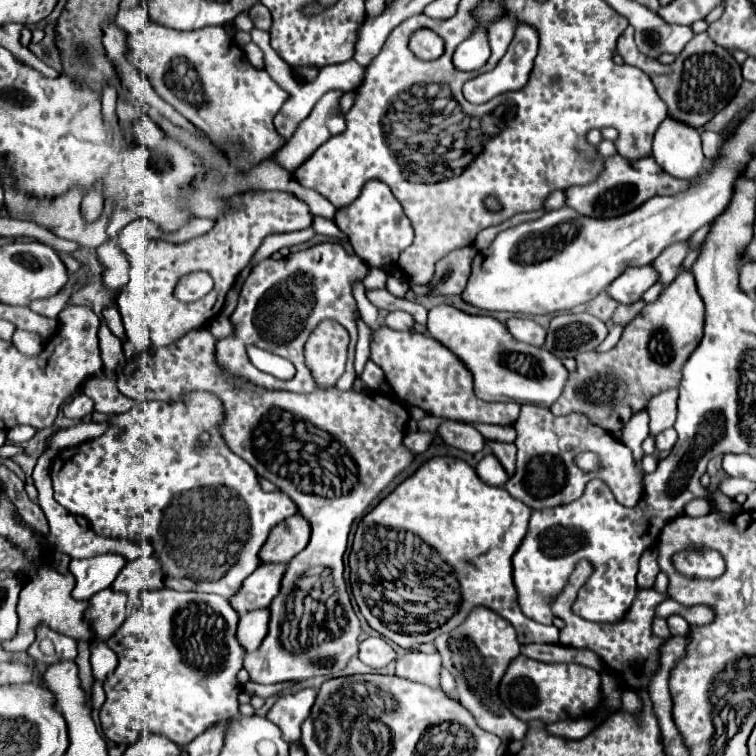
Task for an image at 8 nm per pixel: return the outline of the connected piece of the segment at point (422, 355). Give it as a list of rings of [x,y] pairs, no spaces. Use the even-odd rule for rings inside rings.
[[[387,326],[373,332],[371,360],[385,372],[385,380],[393,392],[409,406],[419,406],[433,416],[461,420],[461,422],[485,422],[509,426],[519,416],[517,402],[483,402],[473,396],[469,368],[441,342],[419,332],[395,332]]]

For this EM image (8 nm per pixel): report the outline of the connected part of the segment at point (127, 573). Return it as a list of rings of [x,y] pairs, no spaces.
[[[141,556],[137,560],[127,562],[111,584],[111,588],[115,592],[127,594],[129,602],[137,600],[143,590],[163,588],[163,572],[159,568],[159,560],[155,560],[155,556]]]

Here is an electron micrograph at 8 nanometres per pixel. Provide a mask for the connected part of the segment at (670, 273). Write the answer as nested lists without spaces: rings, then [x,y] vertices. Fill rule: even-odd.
[[[685,242],[673,244],[667,250],[663,250],[663,254],[651,264],[657,270],[657,274],[659,274],[657,282],[663,284],[663,286],[671,284],[671,280],[677,276],[679,268],[681,268],[685,256],[687,256],[687,244]]]

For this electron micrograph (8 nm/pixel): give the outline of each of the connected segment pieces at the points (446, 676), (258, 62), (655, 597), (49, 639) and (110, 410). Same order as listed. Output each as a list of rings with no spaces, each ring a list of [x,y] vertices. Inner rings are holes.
[[[443,670],[441,672],[441,688],[443,688],[443,692],[447,694],[447,696],[451,696],[451,698],[457,698],[457,690],[455,690],[455,678],[447,672],[447,670]]]
[[[250,42],[245,46],[244,52],[245,56],[247,56],[247,60],[249,60],[249,62],[251,62],[255,68],[264,68],[263,53],[256,44]]]
[[[585,560],[575,566],[571,572],[567,586],[561,590],[561,594],[551,602],[551,610],[555,616],[563,618],[565,628],[561,629],[561,644],[563,646],[575,646],[575,648],[591,648],[609,668],[623,672],[623,682],[637,690],[639,694],[647,694],[647,678],[653,674],[657,668],[659,660],[659,646],[661,638],[655,638],[651,632],[651,620],[655,614],[655,604],[663,600],[663,594],[655,590],[639,590],[637,592],[637,604],[631,604],[629,614],[615,622],[615,624],[601,624],[601,622],[592,622],[577,616],[571,609],[571,604],[577,598],[579,588],[585,584],[587,576],[591,574],[591,564]],[[575,626],[575,628],[571,628]]]
[[[39,624],[35,628],[35,642],[29,646],[29,656],[35,656],[35,660],[39,658],[41,664],[53,664],[59,660],[73,660],[77,656],[77,644],[73,638],[53,632],[47,624]],[[39,642],[43,642],[43,652],[39,650]]]
[[[93,376],[81,388],[95,402],[95,410],[103,414],[121,414],[135,406],[135,400],[123,396],[115,386],[115,376]]]

